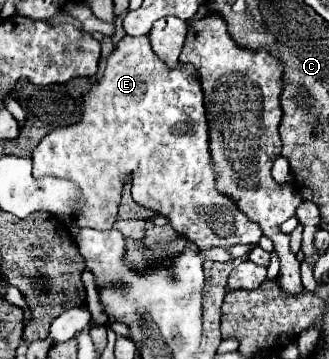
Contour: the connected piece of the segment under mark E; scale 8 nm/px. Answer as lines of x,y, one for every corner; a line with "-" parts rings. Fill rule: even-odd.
125,35
117,43
111,57
107,59
103,79
95,81
83,95
81,121
83,117
91,121
91,133
83,133
83,141
67,141
71,125
59,127
47,133
31,155
35,179
51,175
73,181
79,187
81,201
85,203
79,207
79,213
75,215
75,223
79,227
111,229
113,221
117,219
123,179
127,175
133,175
135,201
143,207
149,207
165,215
175,227
175,231
193,241
201,251
235,243
258,244
263,235
259,225
247,221
247,215
241,213
241,209
231,201
231,197
219,193
215,185
215,171
211,165
211,151
207,145
209,133
207,115
203,109
203,89
199,85
199,73
195,71
193,65
179,63
177,67
171,69
155,55
147,35
141,37

